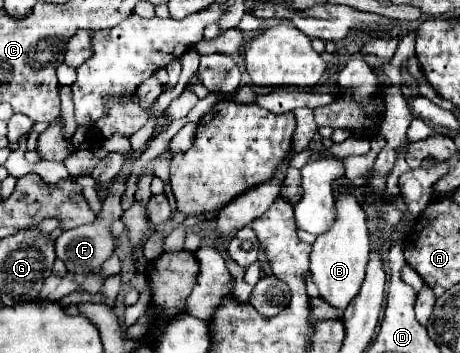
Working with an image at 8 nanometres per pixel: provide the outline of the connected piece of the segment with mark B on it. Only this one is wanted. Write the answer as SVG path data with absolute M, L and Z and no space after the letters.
M342 195L336 201L336 221L326 235L320 235L312 245L310 253L310 273L318 287L318 295L332 307L346 309L348 303L358 295L360 285L366 275L366 265L370 257L370 237L366 215L352 195Z

